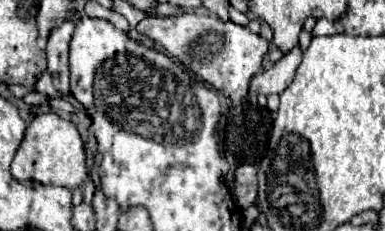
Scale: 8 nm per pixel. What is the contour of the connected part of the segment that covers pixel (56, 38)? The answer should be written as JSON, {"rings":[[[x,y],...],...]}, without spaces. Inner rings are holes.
{"rings":[[[63,21],[59,27],[55,27],[49,35],[47,41],[47,63],[49,63],[49,71],[53,77],[53,85],[57,87],[57,91],[61,93],[69,93],[69,41],[73,35],[75,23],[73,21]]]}

